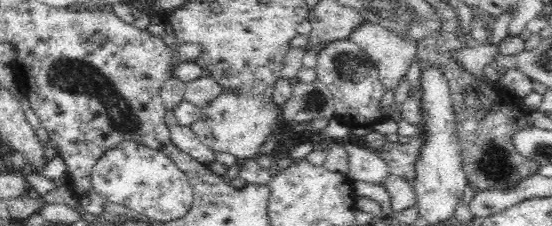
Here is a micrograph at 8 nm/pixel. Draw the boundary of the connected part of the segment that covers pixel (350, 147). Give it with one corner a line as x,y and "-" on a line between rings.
344,139
338,143
347,151
349,163
349,178
355,182
367,182
376,186
383,186
385,178
389,176
389,167
376,151
361,147

